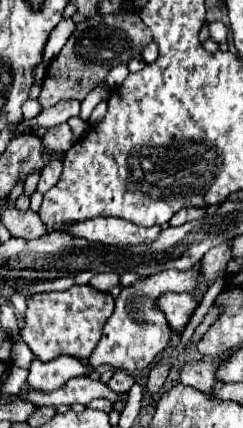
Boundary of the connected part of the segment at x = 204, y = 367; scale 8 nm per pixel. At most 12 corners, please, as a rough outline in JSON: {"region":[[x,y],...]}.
{"region":[[217,360],[187,362],[181,384],[211,390]]}

